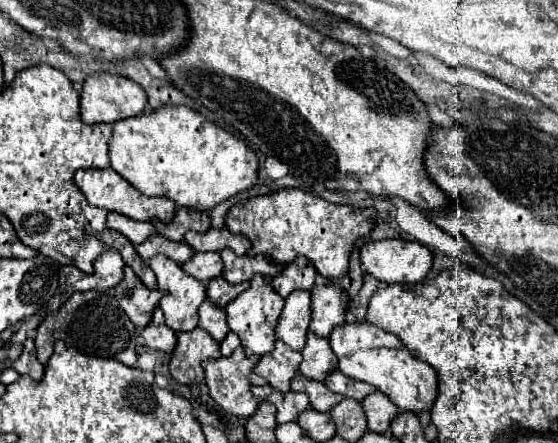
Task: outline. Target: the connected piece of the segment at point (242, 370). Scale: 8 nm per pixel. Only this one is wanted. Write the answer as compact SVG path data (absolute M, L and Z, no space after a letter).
M236 348L232 356L220 356L216 360L206 360L204 362L204 372L206 372L206 384L210 388L210 396L228 412L228 414L234 414L234 416L246 416L250 418L256 408L258 408L258 400L252 396L250 388L254 384L266 384L264 378L256 376L252 372L252 368L256 366L260 358L258 356L246 356L244 348Z

